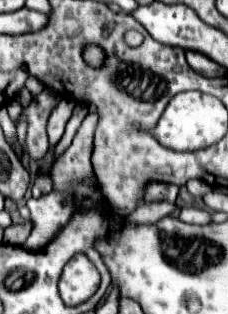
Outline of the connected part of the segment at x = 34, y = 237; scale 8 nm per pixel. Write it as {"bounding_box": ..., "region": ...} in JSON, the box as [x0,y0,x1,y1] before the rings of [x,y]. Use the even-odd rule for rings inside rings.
{"bounding_box":[25,193,71,251],"region":[[[47,193],[39,199],[29,199],[26,206],[31,211],[31,221],[35,223],[35,229],[27,237],[25,247],[31,251],[39,251],[69,221],[71,205],[63,201],[61,193]]]}

